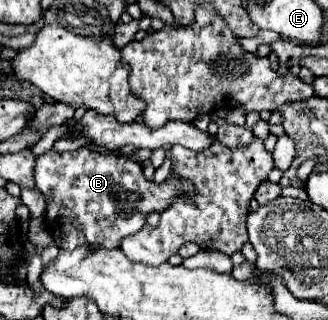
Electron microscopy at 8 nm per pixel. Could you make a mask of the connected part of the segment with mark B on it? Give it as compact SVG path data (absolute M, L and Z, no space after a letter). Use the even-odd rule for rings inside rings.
M80 148L76 152L46 152L36 158L36 188L46 200L46 228L62 250L78 246L118 248L124 236L136 234L146 226L146 216L164 212L176 198L192 198L196 188L180 178L168 176L162 186L150 182L142 174L142 166L130 158L104 156L100 152Z

